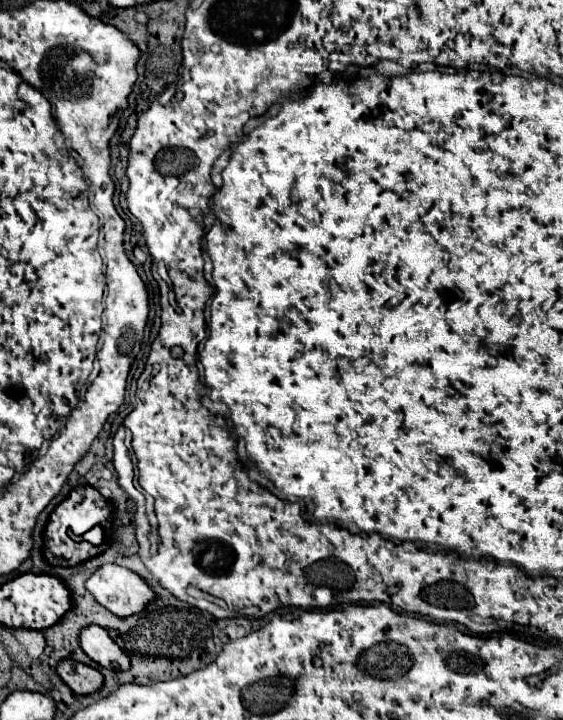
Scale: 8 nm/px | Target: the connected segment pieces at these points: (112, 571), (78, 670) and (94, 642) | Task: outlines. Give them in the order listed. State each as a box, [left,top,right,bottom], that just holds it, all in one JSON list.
[[85,565,155,617],[57,659,103,695],[79,625,131,671]]

